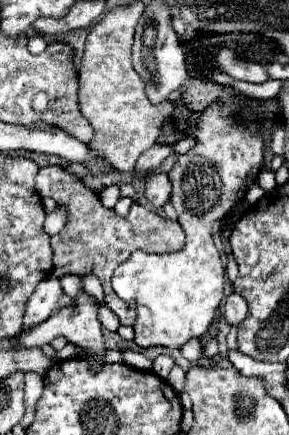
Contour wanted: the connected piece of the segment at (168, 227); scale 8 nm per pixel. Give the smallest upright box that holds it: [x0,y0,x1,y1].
[36,165,184,325]

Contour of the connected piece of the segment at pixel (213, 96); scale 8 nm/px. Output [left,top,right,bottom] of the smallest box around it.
[182,79,224,111]

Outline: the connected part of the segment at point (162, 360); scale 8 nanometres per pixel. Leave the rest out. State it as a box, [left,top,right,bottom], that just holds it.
[152,355,174,379]

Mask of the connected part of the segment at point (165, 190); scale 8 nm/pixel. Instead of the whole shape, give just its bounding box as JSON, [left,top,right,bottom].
[146,173,172,207]

